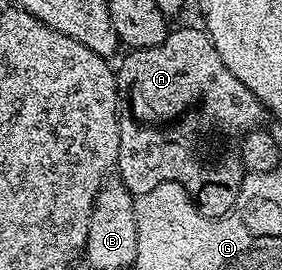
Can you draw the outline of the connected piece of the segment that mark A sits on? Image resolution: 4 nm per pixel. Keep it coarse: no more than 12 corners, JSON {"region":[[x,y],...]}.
{"region":[[205,29],[116,74],[117,177],[234,209],[262,101]]}

